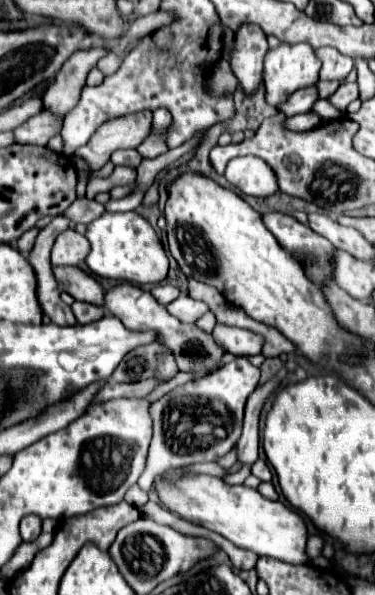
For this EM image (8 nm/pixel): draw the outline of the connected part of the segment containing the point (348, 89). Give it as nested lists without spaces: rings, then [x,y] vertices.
[[[343,82],[339,88],[337,88],[337,92],[329,98],[341,112],[347,108],[347,104],[351,102],[351,100],[355,100],[355,98],[359,98],[359,90],[357,90],[357,84],[353,82],[353,84],[349,84],[349,82]]]

